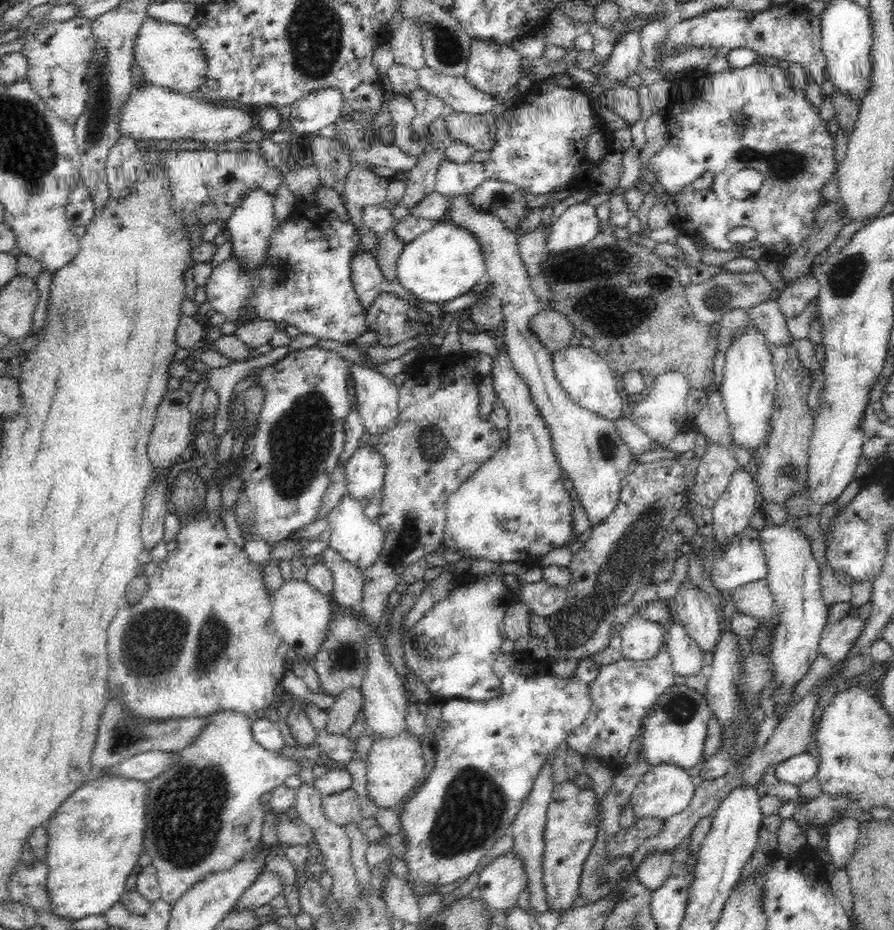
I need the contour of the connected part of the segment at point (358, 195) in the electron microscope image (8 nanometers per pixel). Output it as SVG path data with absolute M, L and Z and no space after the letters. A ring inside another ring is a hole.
M356 166L346 174L345 196L348 202L366 208L382 205L387 201L387 189L391 180L380 177L367 166Z

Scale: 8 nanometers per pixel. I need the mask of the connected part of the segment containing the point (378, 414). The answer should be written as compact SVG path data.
M352 363L349 374L354 380L358 413L371 435L382 435L398 420L399 396L393 379L372 367Z

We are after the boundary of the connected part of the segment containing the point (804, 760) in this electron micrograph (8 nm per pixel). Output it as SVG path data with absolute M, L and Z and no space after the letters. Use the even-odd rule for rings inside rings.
M807 752L797 754L776 766L775 777L778 780L797 787L814 778L819 767L819 759Z

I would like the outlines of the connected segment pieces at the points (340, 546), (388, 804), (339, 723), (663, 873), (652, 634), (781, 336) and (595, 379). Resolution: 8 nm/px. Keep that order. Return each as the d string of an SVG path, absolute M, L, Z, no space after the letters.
M346 492L340 502L325 517L329 522L327 530L331 531L329 547L340 553L344 560L361 569L372 566L380 558L383 548L383 532L379 523L374 523L366 517L363 510L360 501Z
M405 730L402 735L395 738L382 738L376 736L365 759L367 766L368 798L377 808L392 808L398 802L409 798L412 788L423 781L424 759L422 758L421 744L416 741L410 730Z
M346 688L336 696L336 702L328 708L328 721L324 730L332 735L347 735L358 712L363 708L361 688Z
M652 850L639 864L637 878L650 891L656 890L668 879L668 871L672 863L673 853L671 851Z
M635 613L621 631L623 656L627 661L653 659L663 648L666 635L664 625Z
M770 298L751 306L747 311L751 322L765 336L768 344L785 345L794 340L788 332L784 313L776 300Z
M571 344L553 352L552 361L554 374L560 381L568 398L576 402L582 409L598 414L608 420L618 420L622 417L623 400L620 396L618 381L614 370L596 351L582 345Z

